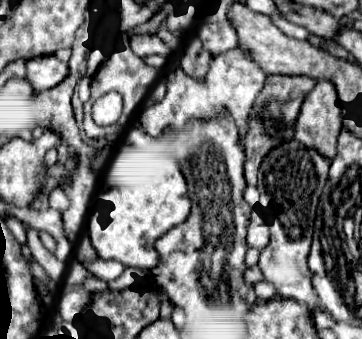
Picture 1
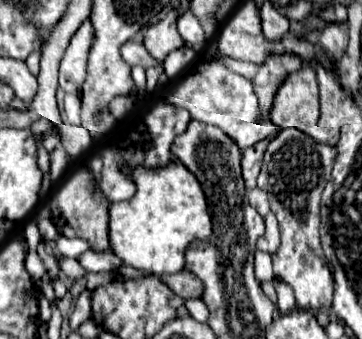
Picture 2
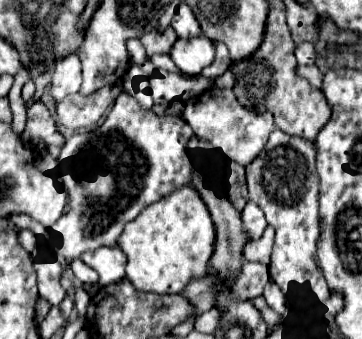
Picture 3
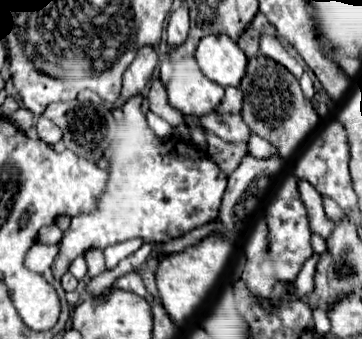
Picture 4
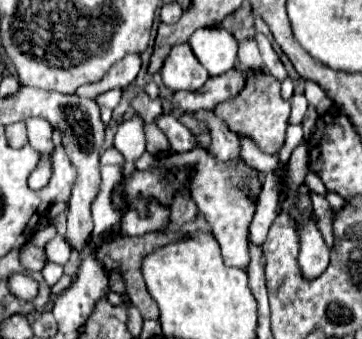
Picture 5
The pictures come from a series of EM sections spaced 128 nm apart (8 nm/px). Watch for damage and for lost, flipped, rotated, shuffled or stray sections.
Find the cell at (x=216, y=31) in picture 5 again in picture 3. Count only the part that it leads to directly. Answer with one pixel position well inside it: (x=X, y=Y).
(x=192, y=55)

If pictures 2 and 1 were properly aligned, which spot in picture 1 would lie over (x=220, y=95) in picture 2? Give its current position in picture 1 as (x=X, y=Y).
(x=227, y=102)

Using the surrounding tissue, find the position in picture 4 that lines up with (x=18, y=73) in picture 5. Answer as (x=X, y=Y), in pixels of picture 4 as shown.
(x=27, y=79)

